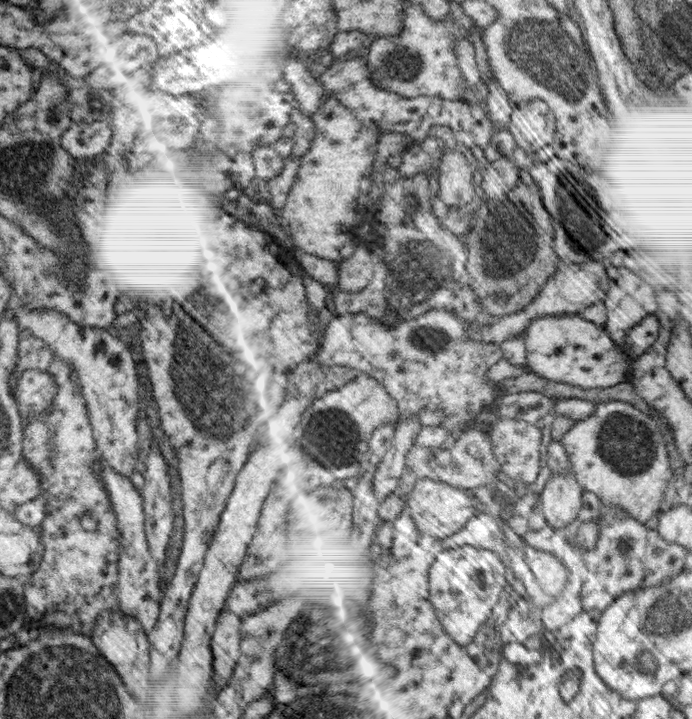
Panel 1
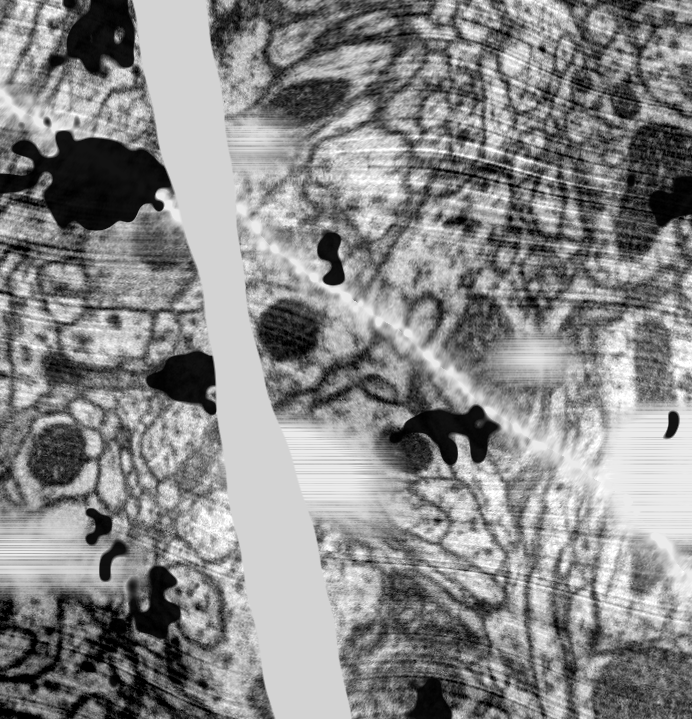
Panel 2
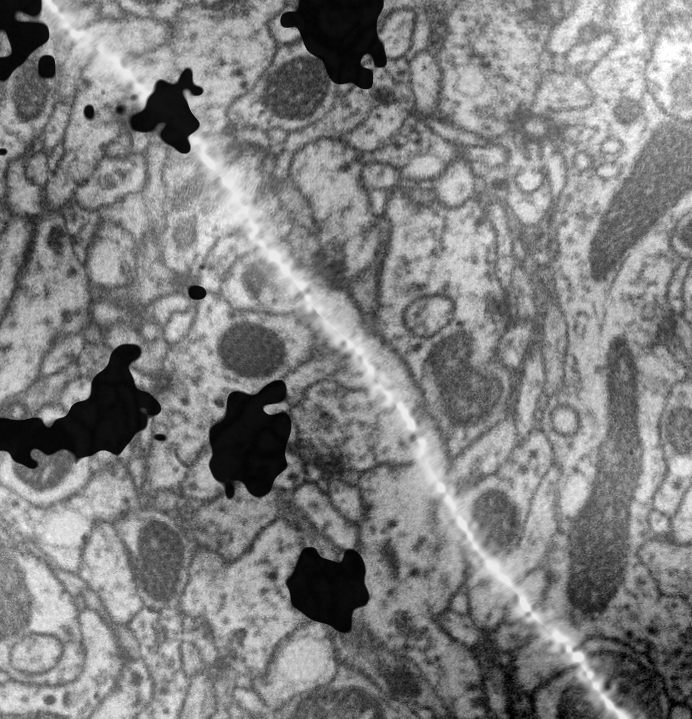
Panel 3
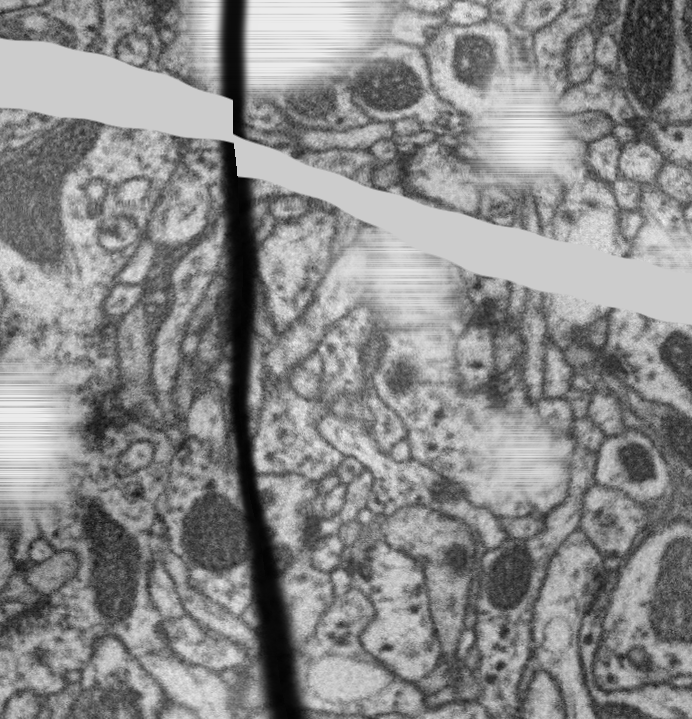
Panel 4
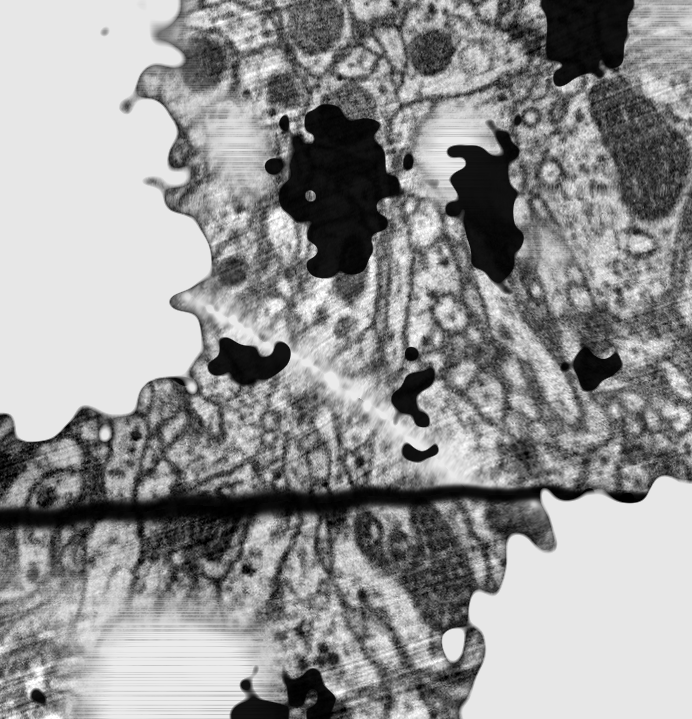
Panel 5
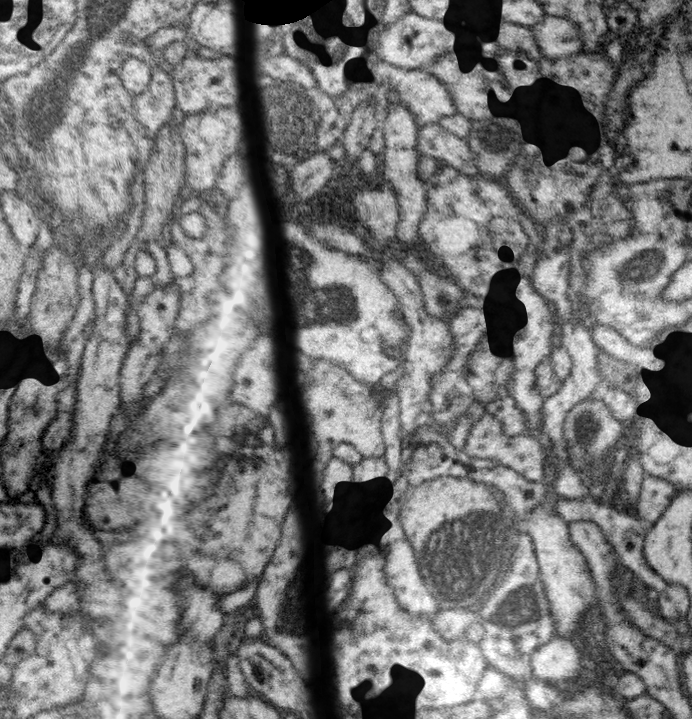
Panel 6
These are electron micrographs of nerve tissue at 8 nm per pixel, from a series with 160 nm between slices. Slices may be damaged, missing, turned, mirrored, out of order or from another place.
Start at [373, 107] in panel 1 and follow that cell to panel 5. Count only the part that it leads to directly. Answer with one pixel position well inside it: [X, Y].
[265, 88]

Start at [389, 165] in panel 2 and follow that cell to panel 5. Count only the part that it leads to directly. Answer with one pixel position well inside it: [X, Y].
[337, 297]

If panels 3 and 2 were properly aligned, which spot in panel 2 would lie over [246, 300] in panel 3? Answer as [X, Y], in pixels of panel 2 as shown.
[285, 277]

